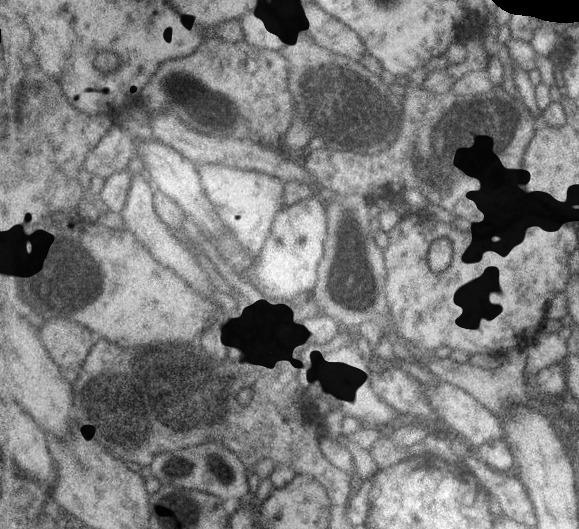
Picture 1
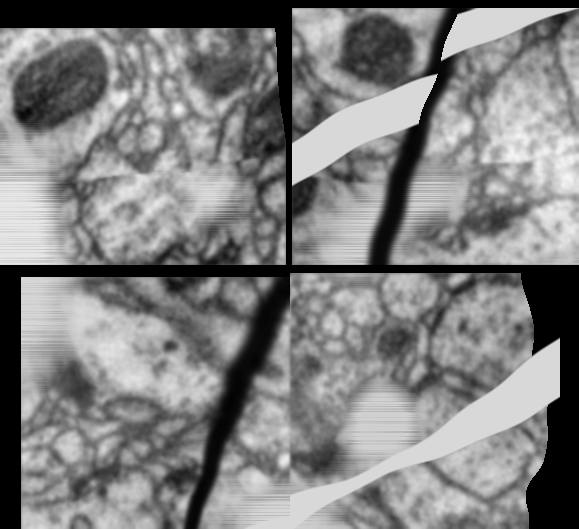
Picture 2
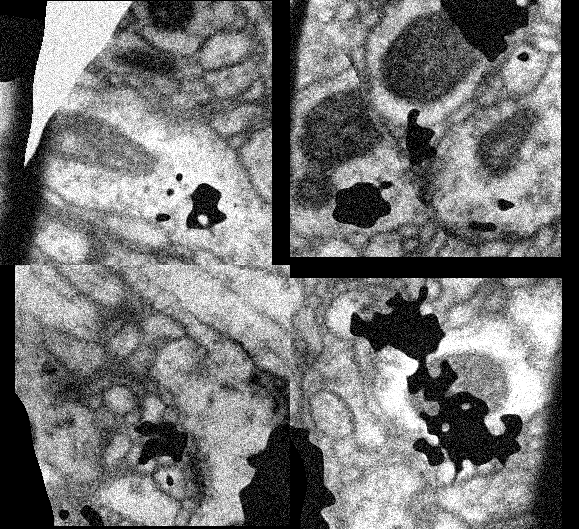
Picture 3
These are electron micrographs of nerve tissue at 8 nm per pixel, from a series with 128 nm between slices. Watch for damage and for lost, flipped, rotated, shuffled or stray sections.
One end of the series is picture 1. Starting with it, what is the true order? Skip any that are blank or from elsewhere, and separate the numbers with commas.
1, 2, 3

